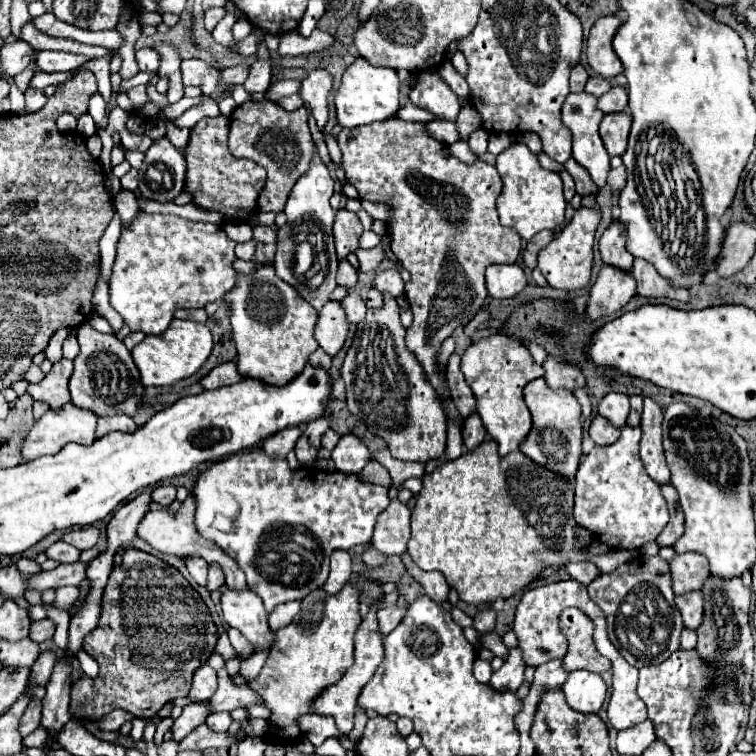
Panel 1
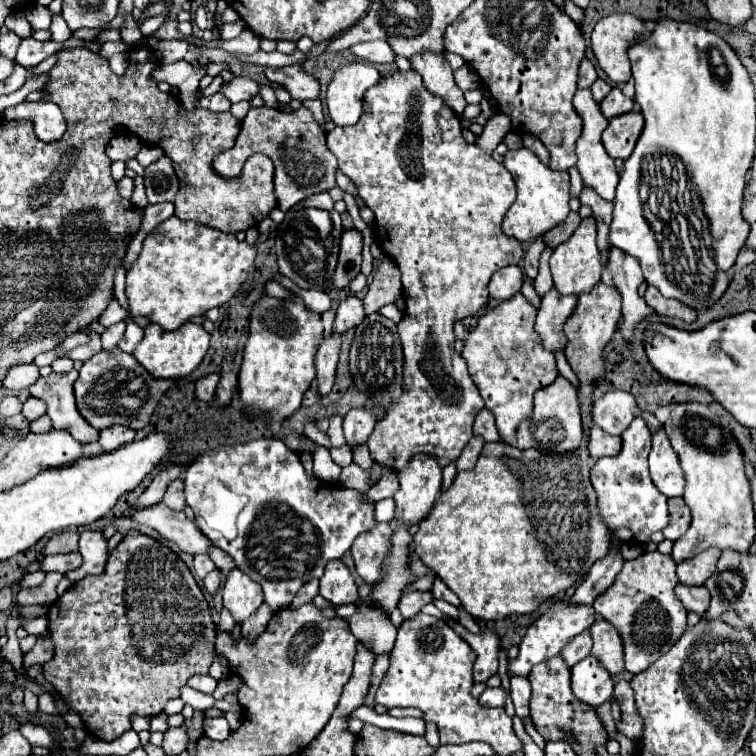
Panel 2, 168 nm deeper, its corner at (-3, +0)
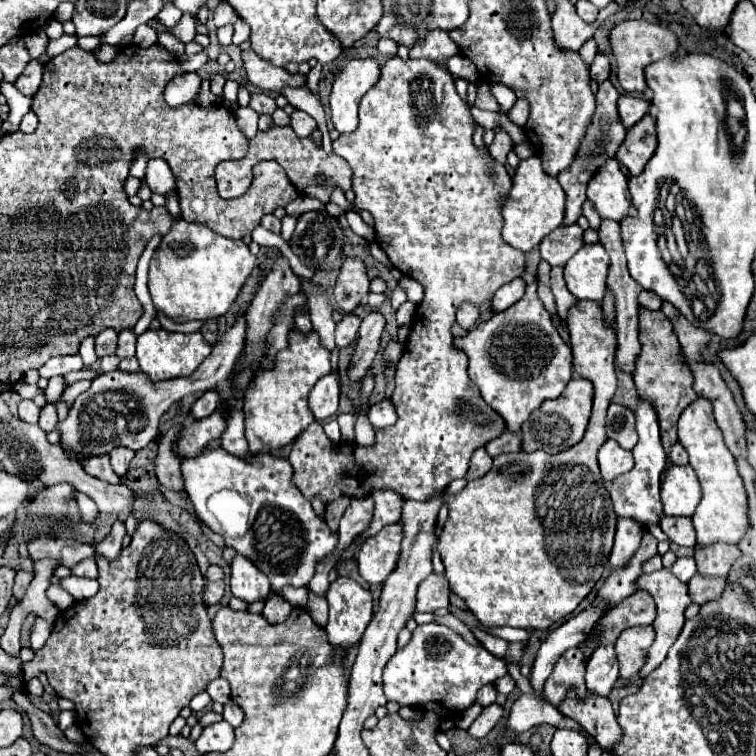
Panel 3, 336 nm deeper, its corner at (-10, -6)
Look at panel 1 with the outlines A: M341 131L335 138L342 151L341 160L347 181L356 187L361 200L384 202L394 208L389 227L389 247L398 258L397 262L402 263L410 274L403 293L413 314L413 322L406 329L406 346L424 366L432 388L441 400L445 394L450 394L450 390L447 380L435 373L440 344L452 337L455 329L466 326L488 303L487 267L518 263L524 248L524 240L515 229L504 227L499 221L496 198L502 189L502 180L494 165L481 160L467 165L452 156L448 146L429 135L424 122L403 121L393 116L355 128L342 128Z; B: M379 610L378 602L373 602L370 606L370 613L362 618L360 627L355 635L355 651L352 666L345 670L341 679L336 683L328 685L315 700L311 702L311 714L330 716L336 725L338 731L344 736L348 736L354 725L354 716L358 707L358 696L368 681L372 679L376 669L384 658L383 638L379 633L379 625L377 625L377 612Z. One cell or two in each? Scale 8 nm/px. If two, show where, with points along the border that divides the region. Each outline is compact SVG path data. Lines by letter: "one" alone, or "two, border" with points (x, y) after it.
A: one
B: one

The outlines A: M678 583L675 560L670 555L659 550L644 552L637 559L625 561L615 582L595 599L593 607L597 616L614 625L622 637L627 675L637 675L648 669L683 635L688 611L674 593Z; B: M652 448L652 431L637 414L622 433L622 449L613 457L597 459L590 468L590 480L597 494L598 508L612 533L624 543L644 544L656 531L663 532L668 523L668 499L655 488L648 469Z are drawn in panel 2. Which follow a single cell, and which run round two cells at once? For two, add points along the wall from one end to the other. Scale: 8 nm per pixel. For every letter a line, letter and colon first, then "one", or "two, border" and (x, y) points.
A: one
B: one

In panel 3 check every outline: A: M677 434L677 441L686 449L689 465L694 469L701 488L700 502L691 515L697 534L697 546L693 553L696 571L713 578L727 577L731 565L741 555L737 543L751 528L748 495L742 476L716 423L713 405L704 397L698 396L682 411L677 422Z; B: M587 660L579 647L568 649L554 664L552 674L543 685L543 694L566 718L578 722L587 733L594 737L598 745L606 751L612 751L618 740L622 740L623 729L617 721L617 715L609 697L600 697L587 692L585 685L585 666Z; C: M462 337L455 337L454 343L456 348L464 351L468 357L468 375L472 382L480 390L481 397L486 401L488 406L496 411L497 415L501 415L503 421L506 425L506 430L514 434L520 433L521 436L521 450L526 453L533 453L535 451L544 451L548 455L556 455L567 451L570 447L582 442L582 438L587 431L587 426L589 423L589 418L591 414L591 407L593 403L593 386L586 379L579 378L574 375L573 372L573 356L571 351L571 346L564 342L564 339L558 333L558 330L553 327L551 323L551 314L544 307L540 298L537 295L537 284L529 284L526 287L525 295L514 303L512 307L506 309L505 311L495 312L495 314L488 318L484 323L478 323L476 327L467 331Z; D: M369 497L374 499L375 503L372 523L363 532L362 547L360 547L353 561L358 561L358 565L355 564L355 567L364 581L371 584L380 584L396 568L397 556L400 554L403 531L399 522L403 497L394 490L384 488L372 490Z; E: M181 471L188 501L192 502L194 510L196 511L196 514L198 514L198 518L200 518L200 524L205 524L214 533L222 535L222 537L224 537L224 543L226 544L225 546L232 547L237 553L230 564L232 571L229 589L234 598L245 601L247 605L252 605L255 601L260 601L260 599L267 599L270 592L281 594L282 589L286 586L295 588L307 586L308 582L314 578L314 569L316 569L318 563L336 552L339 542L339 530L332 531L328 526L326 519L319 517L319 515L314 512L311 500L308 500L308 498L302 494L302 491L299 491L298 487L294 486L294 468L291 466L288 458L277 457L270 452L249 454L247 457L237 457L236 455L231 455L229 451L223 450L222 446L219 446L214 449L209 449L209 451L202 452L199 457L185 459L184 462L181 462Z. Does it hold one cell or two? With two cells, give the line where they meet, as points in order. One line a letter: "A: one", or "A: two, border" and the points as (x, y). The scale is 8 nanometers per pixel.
A: two, border (736, 544), (716, 541), (704, 546), (697, 546)
B: two, border (587, 692), (585, 699), (580, 699), (572, 692), (557, 708)
C: two, border (574, 375), (557, 397), (545, 399), (529, 415), (521, 425), (520, 432)
D: two, border (398, 522), (388, 523), (375, 534), (362, 539)
E: two, border (237, 554), (247, 558), (265, 576), (271, 591)

